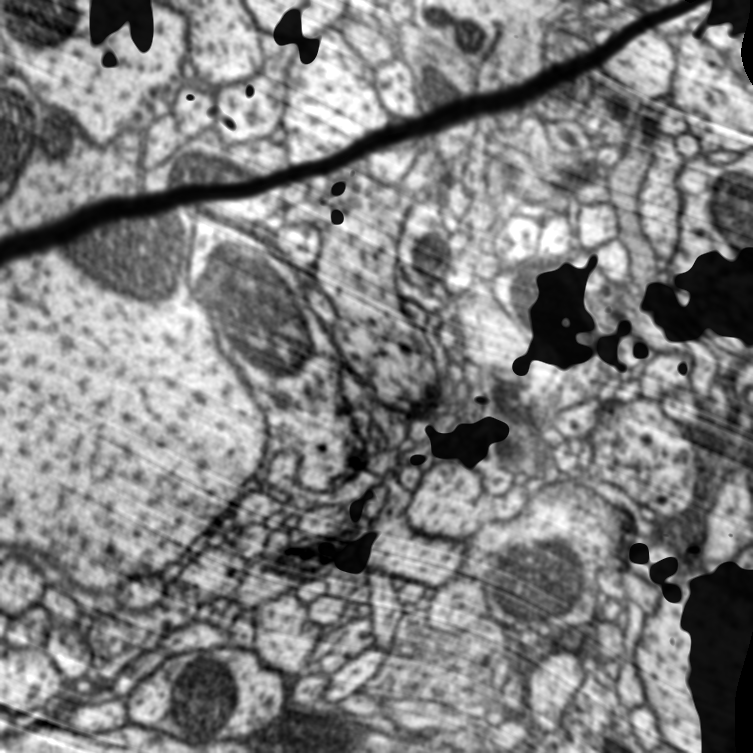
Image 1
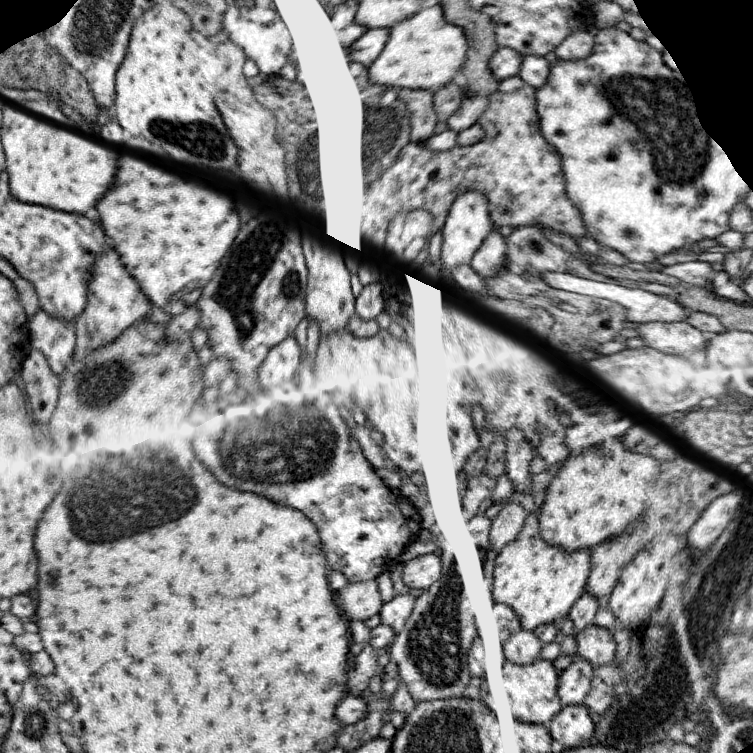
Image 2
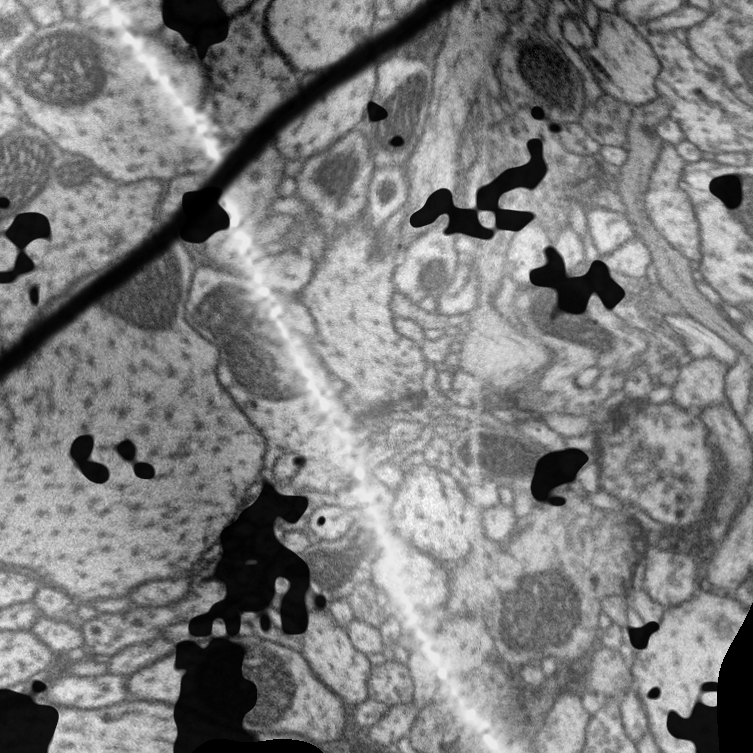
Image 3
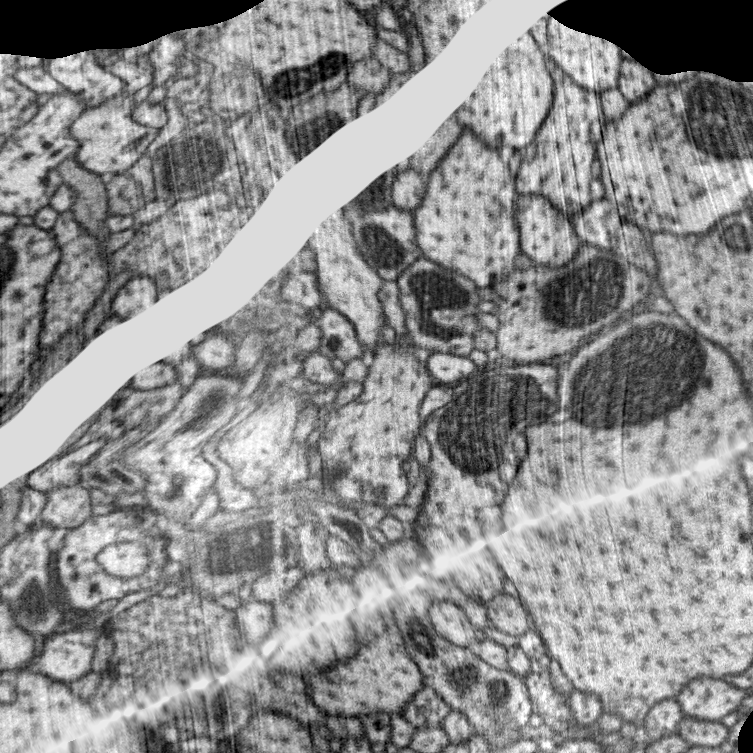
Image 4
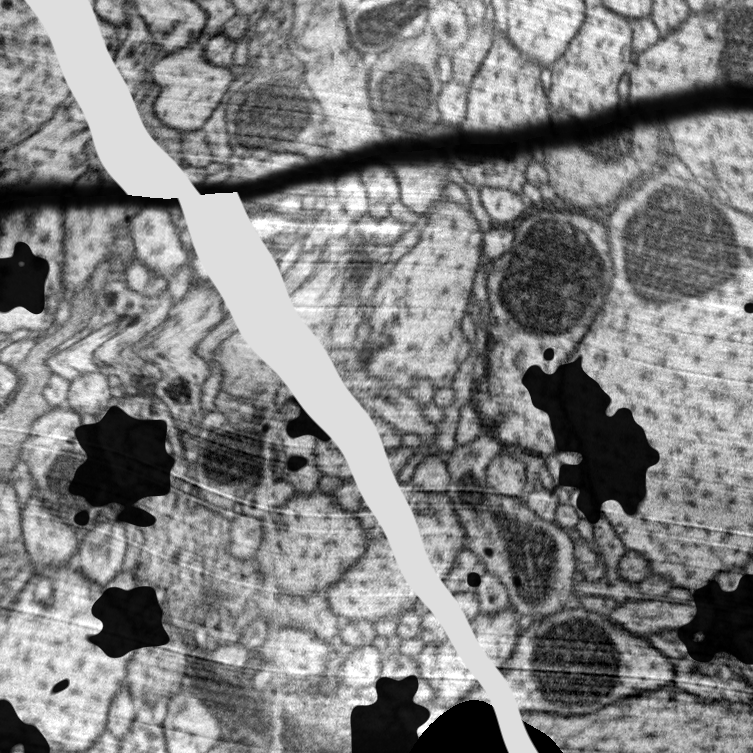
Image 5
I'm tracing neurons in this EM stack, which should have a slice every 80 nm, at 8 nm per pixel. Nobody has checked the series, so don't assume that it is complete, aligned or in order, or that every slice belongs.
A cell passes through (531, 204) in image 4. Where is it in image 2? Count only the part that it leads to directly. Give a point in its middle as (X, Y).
(115, 306)

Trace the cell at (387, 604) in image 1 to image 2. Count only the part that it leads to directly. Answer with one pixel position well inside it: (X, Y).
(597, 648)

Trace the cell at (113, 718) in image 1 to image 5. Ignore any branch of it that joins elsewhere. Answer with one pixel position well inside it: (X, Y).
(695, 674)

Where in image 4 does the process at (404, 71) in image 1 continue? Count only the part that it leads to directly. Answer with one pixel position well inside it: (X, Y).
(410, 188)

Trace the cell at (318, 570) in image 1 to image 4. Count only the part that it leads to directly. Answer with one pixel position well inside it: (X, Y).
(500, 705)

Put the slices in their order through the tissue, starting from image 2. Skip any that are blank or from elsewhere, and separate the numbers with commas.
2, 5, 4, 3, 1

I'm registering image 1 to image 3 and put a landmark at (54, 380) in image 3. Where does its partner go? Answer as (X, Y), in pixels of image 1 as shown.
(51, 350)

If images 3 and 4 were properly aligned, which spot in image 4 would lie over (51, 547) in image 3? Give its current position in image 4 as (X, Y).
(666, 647)

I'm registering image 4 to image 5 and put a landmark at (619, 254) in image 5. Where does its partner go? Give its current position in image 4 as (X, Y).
(565, 394)

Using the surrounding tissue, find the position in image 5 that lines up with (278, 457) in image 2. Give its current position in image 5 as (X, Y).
(557, 294)

